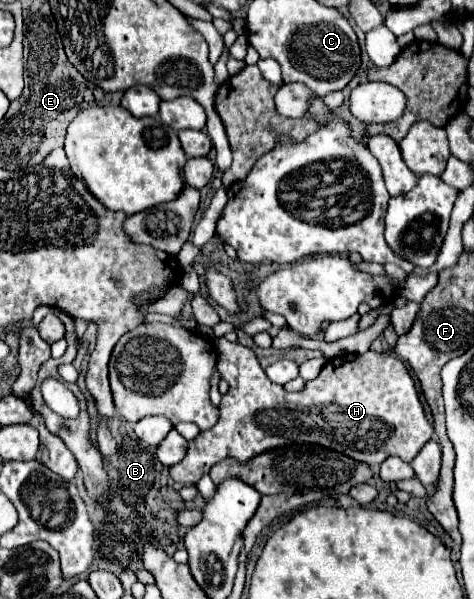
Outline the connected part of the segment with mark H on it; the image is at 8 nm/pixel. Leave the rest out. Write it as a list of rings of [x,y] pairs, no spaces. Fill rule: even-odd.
[[[217,338],[217,370],[223,380],[229,384],[229,392],[221,400],[221,414],[213,428],[207,432],[199,432],[197,438],[189,442],[187,456],[169,468],[171,478],[181,484],[197,484],[199,478],[209,472],[209,468],[227,458],[233,456],[235,460],[249,460],[265,450],[285,446],[285,444],[317,444],[323,448],[331,448],[337,452],[343,452],[359,462],[365,462],[369,466],[379,466],[389,456],[399,456],[405,462],[411,462],[417,452],[427,444],[427,440],[433,436],[433,426],[425,418],[425,410],[419,402],[415,382],[409,376],[405,364],[397,356],[381,356],[379,352],[369,350],[367,354],[343,354],[335,356],[323,366],[321,374],[315,380],[309,380],[301,392],[285,392],[281,386],[273,384],[265,370],[261,368],[255,352],[239,342],[229,342],[225,338]]]

